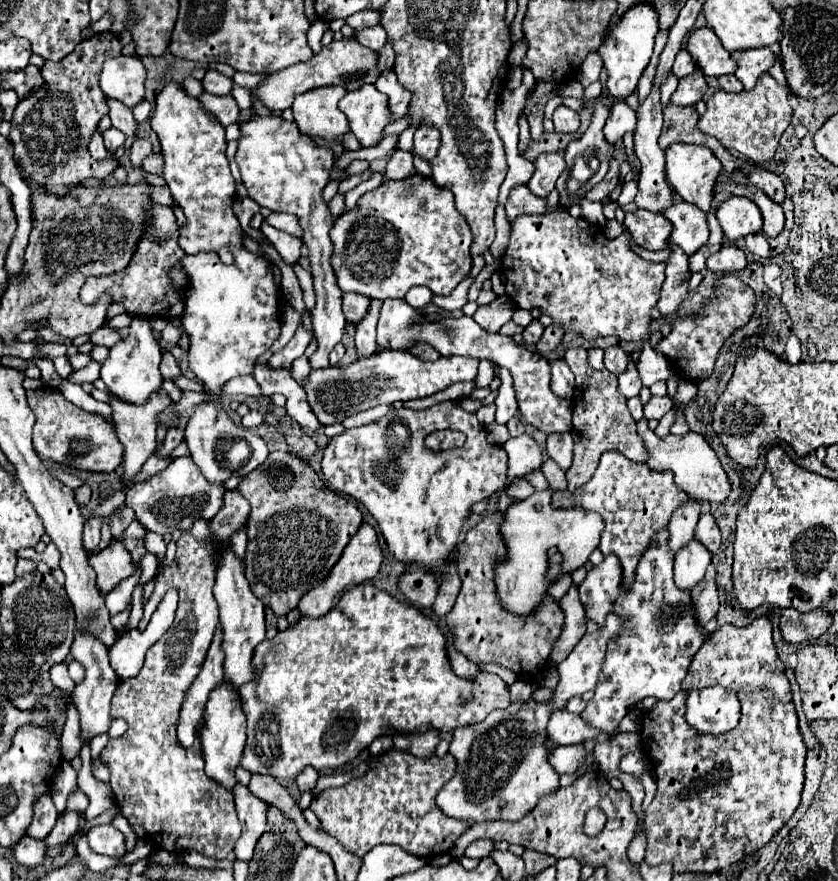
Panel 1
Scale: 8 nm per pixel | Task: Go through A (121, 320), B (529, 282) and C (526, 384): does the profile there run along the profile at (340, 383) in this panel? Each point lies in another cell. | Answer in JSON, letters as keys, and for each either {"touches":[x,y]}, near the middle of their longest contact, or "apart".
{"A":"apart","B":"apart","C":{"touches":[461,356]}}

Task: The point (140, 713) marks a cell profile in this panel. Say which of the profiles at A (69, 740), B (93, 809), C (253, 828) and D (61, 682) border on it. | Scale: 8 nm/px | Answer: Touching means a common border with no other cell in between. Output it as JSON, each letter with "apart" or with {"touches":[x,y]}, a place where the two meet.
{"A":"apart","B":{"touches":[112,793]},"C":{"touches":[237,818]},"D":"apart"}

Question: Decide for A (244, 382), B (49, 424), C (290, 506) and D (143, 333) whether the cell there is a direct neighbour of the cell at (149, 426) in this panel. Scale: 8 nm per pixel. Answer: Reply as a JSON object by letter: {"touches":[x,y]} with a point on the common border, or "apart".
{"A":"apart","B":{"touches":[120,443]},"C":"apart","D":{"touches":[134,404]}}

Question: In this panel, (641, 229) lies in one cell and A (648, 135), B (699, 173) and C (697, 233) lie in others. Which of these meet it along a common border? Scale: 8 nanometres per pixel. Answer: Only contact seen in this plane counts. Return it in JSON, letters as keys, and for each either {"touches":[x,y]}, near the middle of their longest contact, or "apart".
{"A":{"touches":[650,210]},"B":"apart","C":{"touches":[672,225]}}

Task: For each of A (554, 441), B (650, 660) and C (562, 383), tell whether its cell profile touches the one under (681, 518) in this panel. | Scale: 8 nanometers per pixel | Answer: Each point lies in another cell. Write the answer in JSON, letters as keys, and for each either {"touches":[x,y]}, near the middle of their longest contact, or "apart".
{"A":"apart","B":{"touches":[667,543]},"C":"apart"}

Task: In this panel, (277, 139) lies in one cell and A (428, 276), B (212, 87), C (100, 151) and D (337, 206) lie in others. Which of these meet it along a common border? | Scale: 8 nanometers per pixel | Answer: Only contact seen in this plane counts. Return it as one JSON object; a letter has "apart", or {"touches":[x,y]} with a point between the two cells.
{"A":{"touches":[329,258]},"B":"apart","C":"apart","D":{"touches":[329,211]}}

